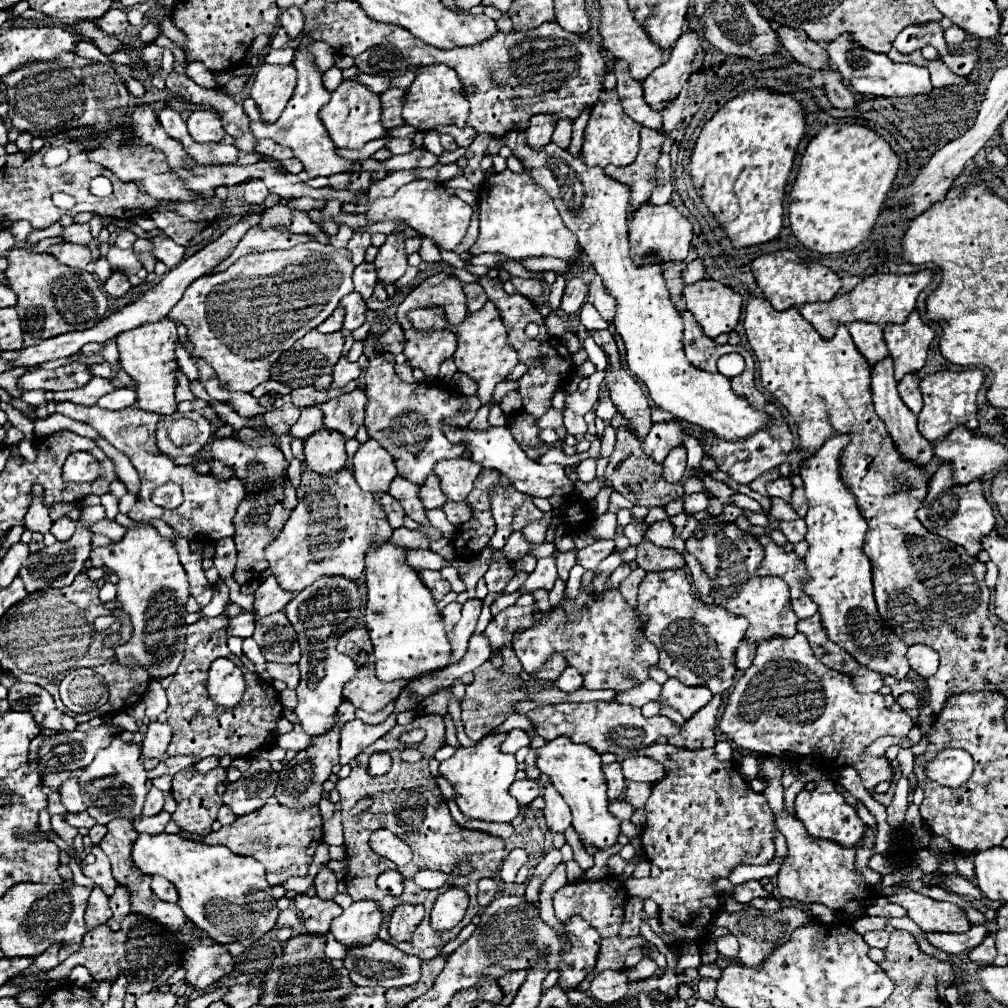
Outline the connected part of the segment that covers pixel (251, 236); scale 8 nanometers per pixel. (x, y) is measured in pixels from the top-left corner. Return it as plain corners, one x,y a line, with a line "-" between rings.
259,226
251,228
243,240
237,244
237,248
231,252
231,256
227,260
223,260
223,264
219,264
215,270
211,270
209,274
215,274
215,272
221,272
223,268
231,266
231,262
235,262
237,258
241,256
247,256
251,252
267,252
267,250
285,250
285,248
291,248
299,242
307,242
307,240
313,240
311,236
307,234
289,234
289,232
279,232
275,228
269,228
269,230
261,230

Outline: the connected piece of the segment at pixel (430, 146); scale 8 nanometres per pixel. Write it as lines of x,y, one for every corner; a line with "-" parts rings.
429,130
429,132
425,132
423,146
425,146
429,152
433,152
435,156
439,156
439,154
443,152
443,146
441,146
441,142
439,142
439,132
437,132
437,130

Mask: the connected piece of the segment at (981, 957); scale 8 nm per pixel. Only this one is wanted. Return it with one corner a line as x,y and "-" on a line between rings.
993,934
985,936
983,944
979,944
979,946
969,950
969,958
973,962
977,962
977,964
981,964
981,962
983,964
993,964
995,956
997,956
997,952
995,952
995,938
993,938

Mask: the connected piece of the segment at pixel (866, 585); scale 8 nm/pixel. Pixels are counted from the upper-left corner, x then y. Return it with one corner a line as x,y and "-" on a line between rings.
849,434
829,438
813,456
805,458
799,468
799,476
805,484
805,494
809,510
807,522
807,544
809,552
803,558
807,572
813,582
805,582
803,590
819,606
823,626
827,636
843,650
847,650
859,664
879,672
891,674
895,678
905,678
909,674
907,644
891,632
877,614
873,584
871,584
871,564
863,554
863,540
867,534
867,522
861,516
853,492
841,480
841,454
851,442

